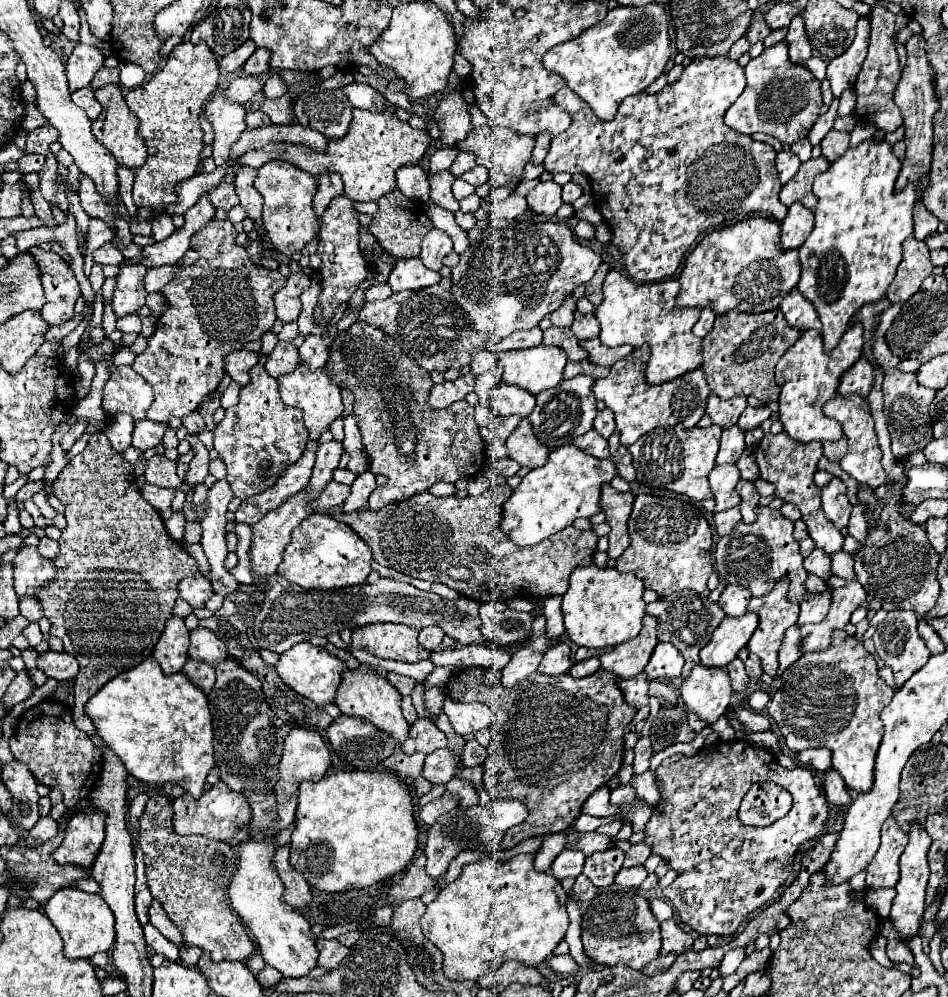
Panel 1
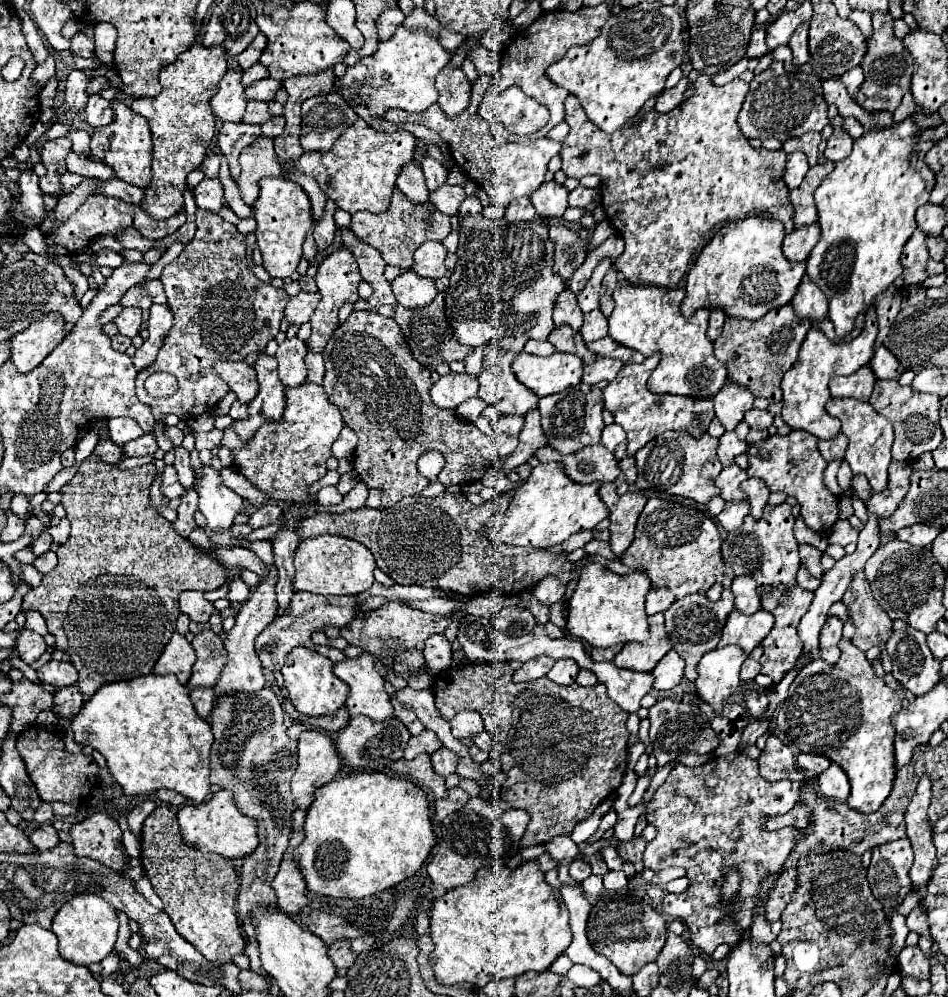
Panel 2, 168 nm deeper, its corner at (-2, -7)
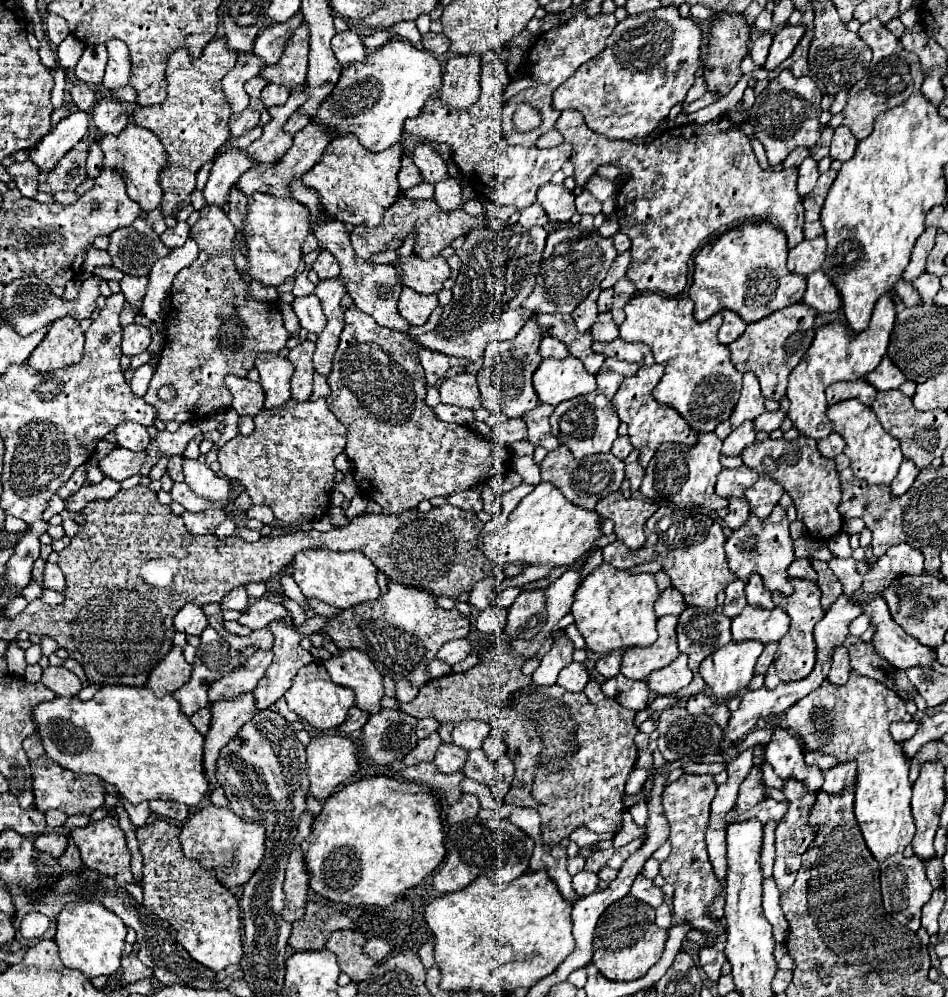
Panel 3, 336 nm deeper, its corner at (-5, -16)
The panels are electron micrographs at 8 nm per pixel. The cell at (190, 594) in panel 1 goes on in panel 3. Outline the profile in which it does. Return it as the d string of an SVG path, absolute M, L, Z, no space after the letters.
M186 604L186 606L176 614L174 626L176 626L176 630L180 630L180 632L200 636L202 630L208 626L208 618L206 618L206 614L202 612L200 606L196 606L196 604Z

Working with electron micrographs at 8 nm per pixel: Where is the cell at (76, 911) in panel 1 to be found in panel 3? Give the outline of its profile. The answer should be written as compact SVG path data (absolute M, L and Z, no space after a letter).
M70 902L58 914L58 932L54 942L60 948L60 960L70 970L80 970L86 978L108 976L120 968L126 924L100 902Z

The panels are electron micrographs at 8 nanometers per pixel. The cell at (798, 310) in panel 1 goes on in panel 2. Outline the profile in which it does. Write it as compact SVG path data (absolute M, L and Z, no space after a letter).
M807 275L801 279L799 291L795 293L791 305L801 319L811 319L811 321L821 321L823 317L827 317L829 311L827 297Z

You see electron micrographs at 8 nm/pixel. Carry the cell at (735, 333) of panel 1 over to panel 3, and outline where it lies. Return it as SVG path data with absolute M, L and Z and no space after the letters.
M798 302L788 308L782 308L780 312L770 314L768 318L760 322L748 324L748 328L744 330L744 336L728 344L730 354L732 354L732 364L740 372L756 374L756 378L760 380L764 398L782 400L786 396L788 374L798 366L798 362L804 358L806 350L812 344L814 320L816 320L816 312L804 306L802 302Z

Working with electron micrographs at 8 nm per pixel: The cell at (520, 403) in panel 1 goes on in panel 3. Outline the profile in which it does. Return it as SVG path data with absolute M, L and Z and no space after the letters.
M530 318L524 328L508 342L490 342L484 352L484 366L478 372L478 388L482 394L482 406L488 412L504 412L508 418L522 418L524 412L538 404L538 396L532 388L532 372L540 364L538 354L538 326Z

